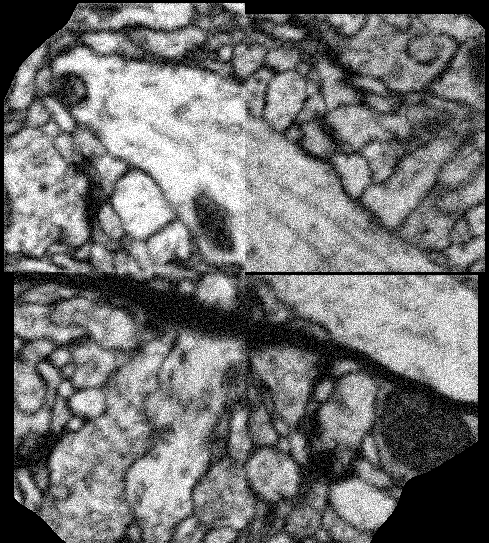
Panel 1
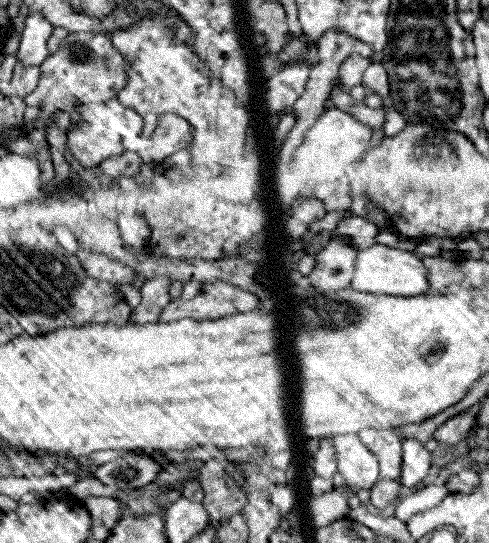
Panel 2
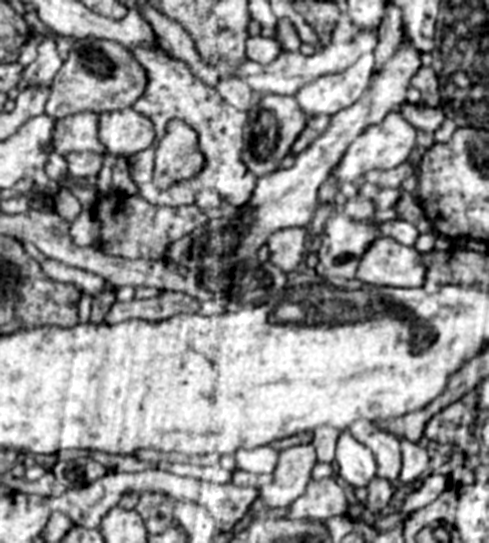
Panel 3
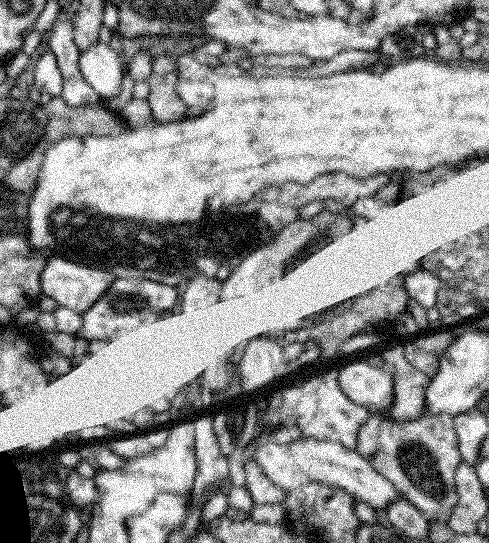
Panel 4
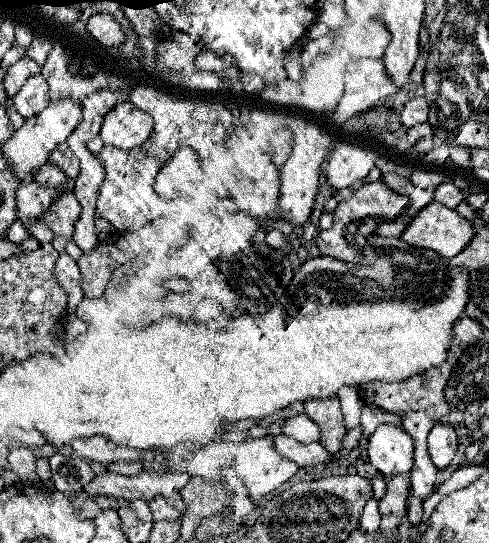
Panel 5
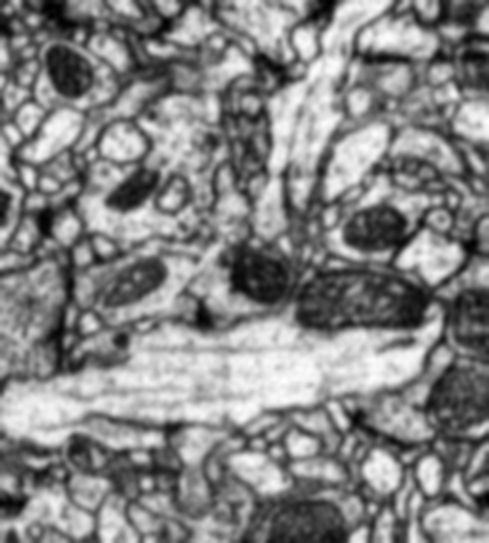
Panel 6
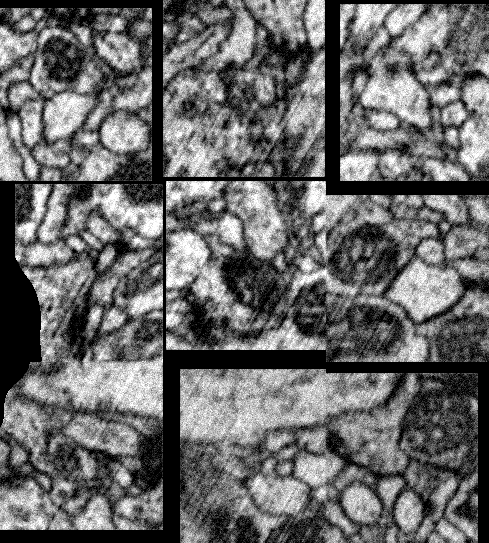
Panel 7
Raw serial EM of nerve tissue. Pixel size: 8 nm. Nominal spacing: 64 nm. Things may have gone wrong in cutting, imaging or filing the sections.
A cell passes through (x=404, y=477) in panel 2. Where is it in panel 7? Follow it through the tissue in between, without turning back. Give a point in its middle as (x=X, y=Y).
(x=410, y=511)

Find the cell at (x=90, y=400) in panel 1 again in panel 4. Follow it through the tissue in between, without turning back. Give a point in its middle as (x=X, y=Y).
(x=261, y=491)

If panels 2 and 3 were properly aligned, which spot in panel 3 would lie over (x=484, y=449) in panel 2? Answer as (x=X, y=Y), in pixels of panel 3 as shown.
(x=474, y=441)

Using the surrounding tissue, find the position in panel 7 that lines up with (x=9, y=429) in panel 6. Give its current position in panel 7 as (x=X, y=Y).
(x=20, y=398)

